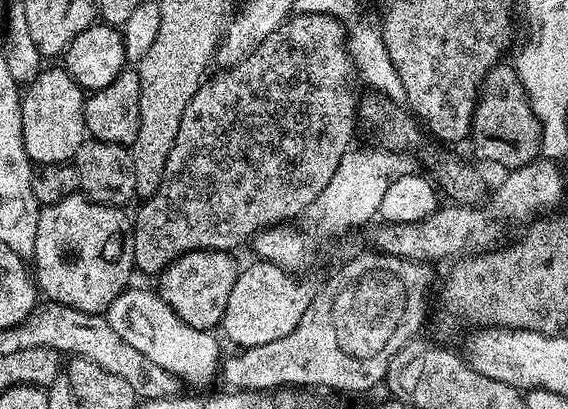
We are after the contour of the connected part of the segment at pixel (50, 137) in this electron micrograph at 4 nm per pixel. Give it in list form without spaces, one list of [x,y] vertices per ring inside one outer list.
[[[65,67],[43,68],[25,86],[21,94],[24,151],[35,166],[61,165],[69,162],[74,152],[87,140],[84,123],[86,97]]]

